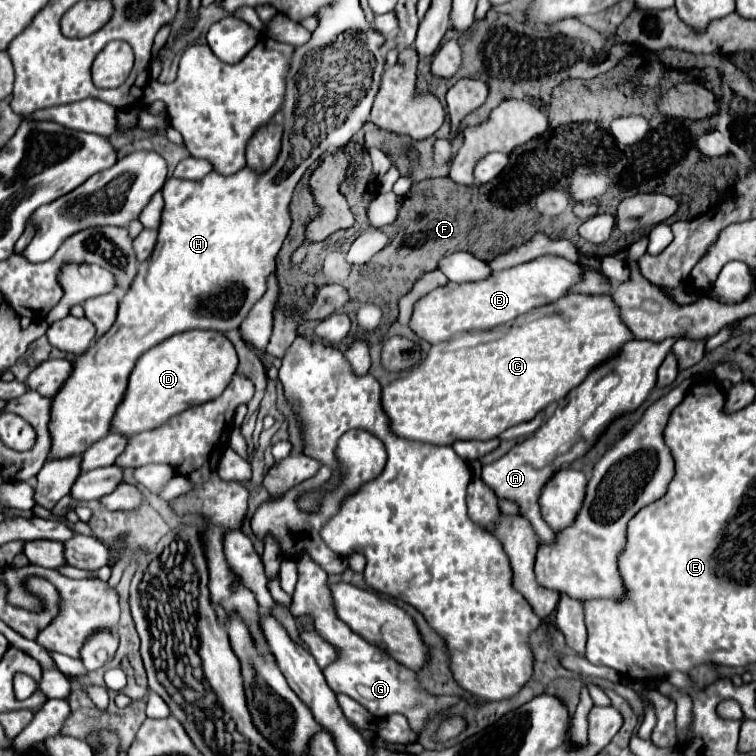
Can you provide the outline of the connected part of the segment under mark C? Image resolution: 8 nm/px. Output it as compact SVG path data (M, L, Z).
M609 293L569 294L543 307L493 330L463 331L447 341L431 345L429 355L415 365L415 369L383 387L383 409L389 413L393 433L403 439L433 445L451 445L459 439L495 439L505 429L531 421L537 413L565 399L567 393L575 389L575 385L581 385L593 369L619 355L623 345L635 339L635 335L627 331L627 325L623 325L619 307Z

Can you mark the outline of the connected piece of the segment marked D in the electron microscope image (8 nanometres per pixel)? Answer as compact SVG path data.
M185 331L155 345L139 357L127 385L127 393L115 413L113 429L135 435L155 429L199 403L219 397L233 379L239 359L233 343L221 331Z

